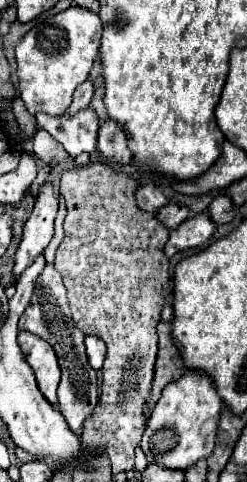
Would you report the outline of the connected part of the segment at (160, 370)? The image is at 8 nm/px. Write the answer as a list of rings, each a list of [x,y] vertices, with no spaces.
[[[161,321],[157,325],[157,333],[159,333],[159,355],[157,355],[157,363],[155,363],[153,393],[151,393],[151,399],[149,399],[145,417],[155,407],[155,401],[159,399],[163,387],[167,383],[171,383],[171,381],[177,381],[185,373],[185,365],[183,365],[183,359],[179,355],[179,349],[175,347],[175,343],[171,339],[171,323]]]

